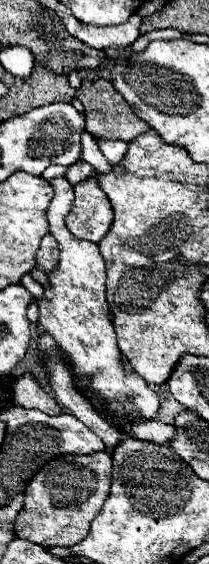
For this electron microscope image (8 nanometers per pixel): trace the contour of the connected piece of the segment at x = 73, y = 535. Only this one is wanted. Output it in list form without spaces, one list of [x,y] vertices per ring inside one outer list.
[[[102,450],[86,456],[58,456],[50,460],[26,486],[24,508],[16,516],[16,536],[34,544],[74,546],[86,538],[88,526],[100,512],[110,490],[112,456]]]

